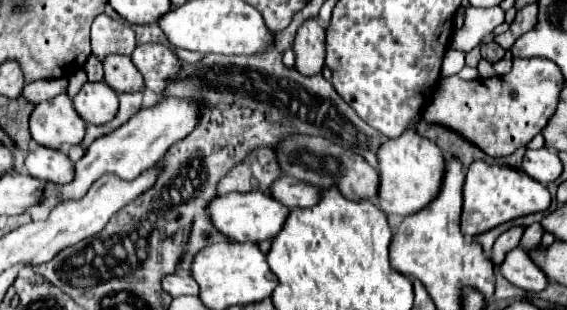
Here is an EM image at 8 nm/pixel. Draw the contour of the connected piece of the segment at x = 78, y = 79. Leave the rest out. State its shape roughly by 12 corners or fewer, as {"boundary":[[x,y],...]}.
{"boundary":[[83,69],[69,77],[67,95],[75,97],[81,85],[87,81]]}

